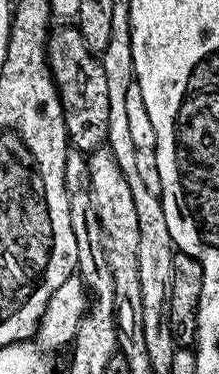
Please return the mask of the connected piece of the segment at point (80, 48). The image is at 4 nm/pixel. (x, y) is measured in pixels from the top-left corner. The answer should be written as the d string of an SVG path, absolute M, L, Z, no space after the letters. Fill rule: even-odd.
M76 25L60 27L48 36L48 68L60 93L64 106L64 124L68 130L68 142L77 151L91 153L105 146L108 141L110 117L110 89L106 89L104 64L83 40Z

